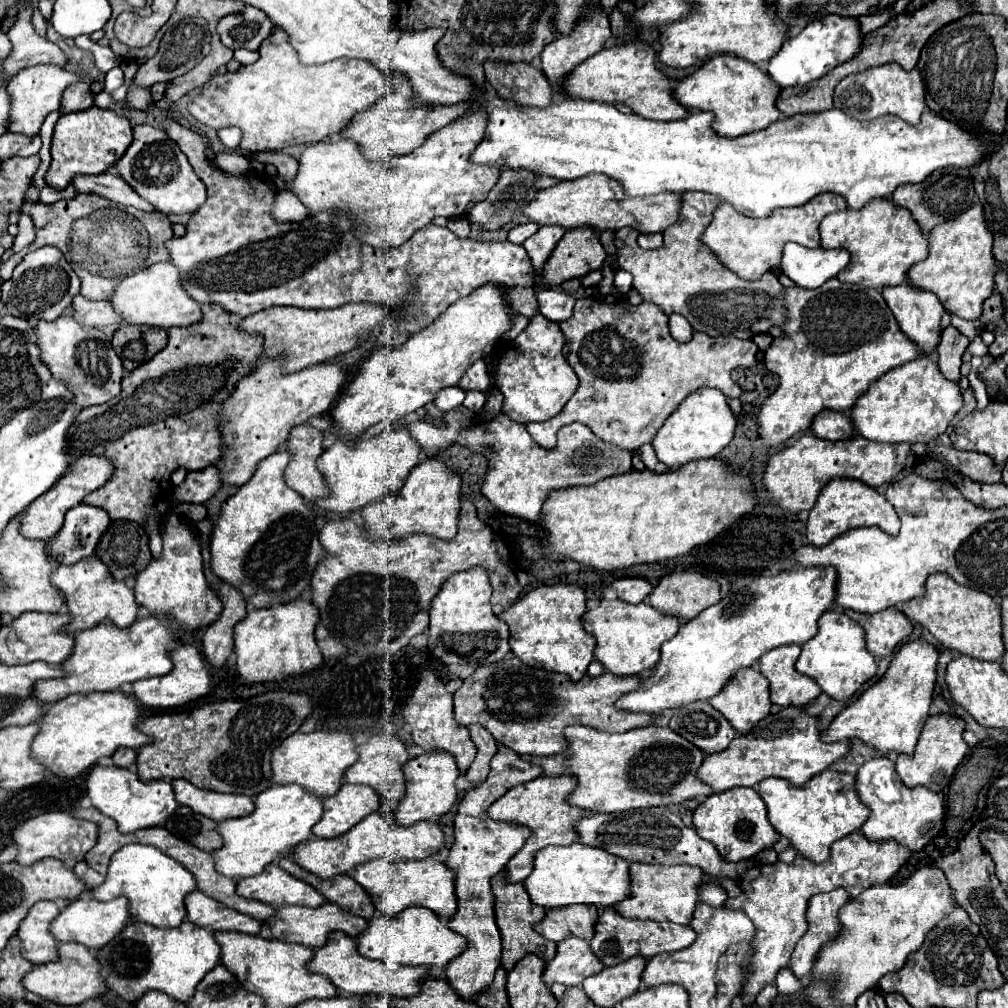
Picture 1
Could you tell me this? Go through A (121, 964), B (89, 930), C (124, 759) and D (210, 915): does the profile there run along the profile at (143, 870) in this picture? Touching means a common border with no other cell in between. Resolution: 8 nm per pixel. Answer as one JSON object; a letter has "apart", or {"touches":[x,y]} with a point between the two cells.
{"A":{"touches":[158,926]},"B":{"touches":[116,897]},"C":"apart","D":{"touches":[185,902]}}

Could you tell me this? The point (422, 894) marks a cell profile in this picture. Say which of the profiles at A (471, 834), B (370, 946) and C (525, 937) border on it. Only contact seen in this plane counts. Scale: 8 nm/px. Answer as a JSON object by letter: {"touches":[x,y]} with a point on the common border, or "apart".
{"A":{"touches":[455,889]},"B":{"touches":[417,905]},"C":"apart"}

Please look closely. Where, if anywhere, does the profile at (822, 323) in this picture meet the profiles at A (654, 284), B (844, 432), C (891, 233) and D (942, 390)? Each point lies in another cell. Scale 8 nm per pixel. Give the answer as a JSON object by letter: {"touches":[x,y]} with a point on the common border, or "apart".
{"A":{"touches":[785,307]},"B":{"touches":[823,410]},"C":{"touches":[857,283]},"D":{"touches":[881,376]}}

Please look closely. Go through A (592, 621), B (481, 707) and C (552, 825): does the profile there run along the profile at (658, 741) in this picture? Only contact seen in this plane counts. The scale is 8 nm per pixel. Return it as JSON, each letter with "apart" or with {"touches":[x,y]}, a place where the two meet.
{"A":"apart","B":{"touches":[599,729]},"C":{"touches":[574,791]}}

